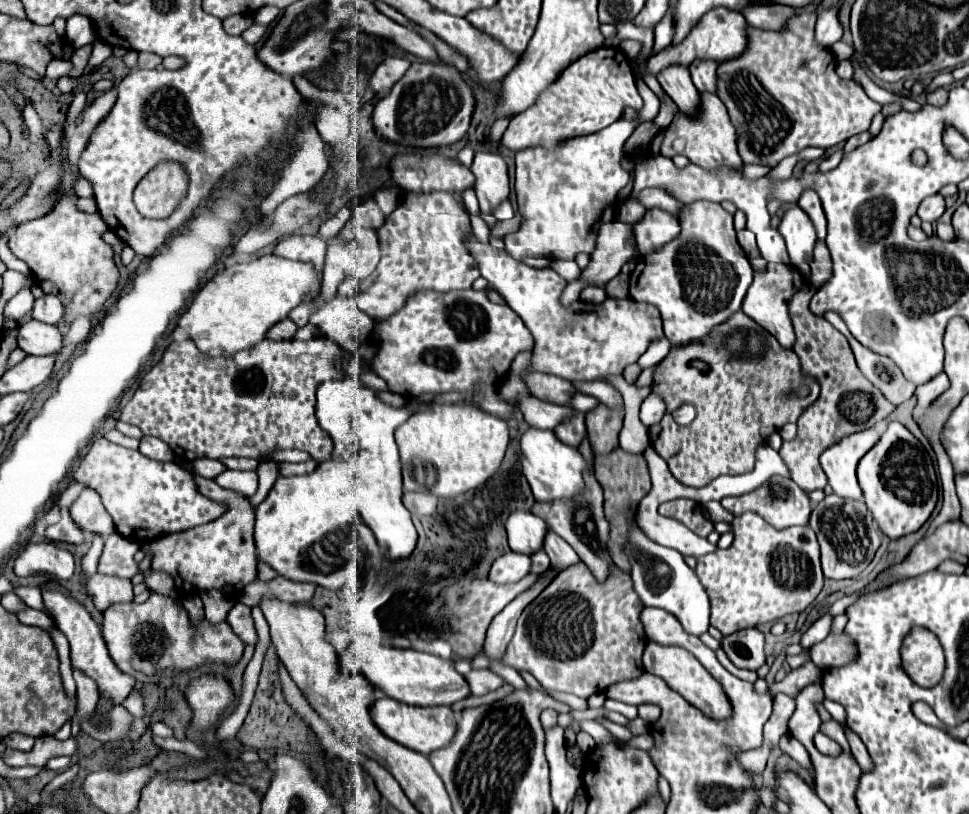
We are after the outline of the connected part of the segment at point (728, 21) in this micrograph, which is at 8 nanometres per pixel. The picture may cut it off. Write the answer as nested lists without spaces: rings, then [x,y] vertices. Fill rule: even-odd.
[[[672,2],[668,8],[668,16],[664,20],[660,20],[660,24],[656,26],[654,50],[659,53],[647,60],[644,70],[638,70],[640,76],[643,76],[644,72],[650,72],[656,76],[662,69],[674,64],[688,66],[696,56],[698,58],[710,58],[716,62],[724,62],[724,60],[740,56],[746,50],[746,44],[748,44],[746,28],[748,28],[748,24],[740,12],[732,12],[728,8],[716,8],[716,10],[708,12],[708,16],[704,16],[704,20],[700,20],[700,24],[696,24],[696,28],[692,28],[692,32],[688,34],[688,40],[684,40],[684,44],[678,44],[678,46],[670,44],[672,42],[672,20],[670,20],[670,16],[672,16]],[[662,48],[665,49],[660,52]]]

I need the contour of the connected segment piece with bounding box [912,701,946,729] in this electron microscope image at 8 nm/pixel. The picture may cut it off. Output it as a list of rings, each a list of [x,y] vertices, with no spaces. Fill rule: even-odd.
[[[918,701],[913,704],[912,712],[922,722],[928,725],[932,725],[939,728],[946,728],[940,723],[938,717],[934,714],[932,708],[922,701]]]

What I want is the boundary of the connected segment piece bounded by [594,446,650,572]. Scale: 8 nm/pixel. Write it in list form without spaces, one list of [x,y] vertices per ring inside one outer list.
[[[620,446],[614,448],[610,454],[604,456],[596,456],[594,458],[594,470],[596,470],[596,478],[604,488],[604,516],[608,516],[608,524],[610,524],[610,538],[608,538],[608,554],[612,556],[612,562],[628,572],[630,564],[628,564],[628,556],[620,552],[620,548],[626,544],[628,540],[628,520],[626,520],[626,508],[632,506],[634,502],[640,502],[642,496],[646,496],[650,492],[650,478],[648,478],[648,470],[646,470],[646,460],[642,458],[642,454],[630,454],[626,450],[622,450]]]

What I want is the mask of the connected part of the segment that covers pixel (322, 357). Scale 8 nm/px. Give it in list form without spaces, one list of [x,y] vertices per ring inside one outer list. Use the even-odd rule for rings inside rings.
[[[322,336],[312,338],[312,340],[306,340],[306,342],[300,342],[300,340],[280,340],[280,342],[262,340],[262,342],[258,342],[256,346],[248,348],[248,350],[240,350],[240,352],[236,352],[234,356],[228,356],[228,358],[204,356],[204,354],[196,348],[196,344],[194,344],[192,340],[184,340],[184,342],[180,342],[180,344],[178,344],[178,342],[172,342],[172,344],[166,348],[162,360],[142,378],[142,382],[140,382],[138,390],[134,392],[132,400],[122,408],[120,420],[138,426],[146,436],[156,436],[156,438],[164,440],[164,442],[172,448],[172,452],[174,452],[180,460],[186,460],[186,462],[192,462],[192,460],[196,460],[196,458],[232,458],[232,456],[260,458],[260,456],[264,456],[266,452],[276,450],[276,448],[282,448],[282,450],[284,450],[284,448],[304,450],[304,452],[308,452],[312,458],[316,458],[318,462],[324,462],[324,460],[330,458],[334,444],[332,444],[330,436],[318,426],[318,420],[316,420],[316,408],[314,408],[314,406],[316,406],[316,386],[322,384],[324,380],[334,380],[334,378],[342,378],[342,376],[344,376],[344,372],[338,370],[336,362],[342,360],[346,354],[350,354],[350,352],[340,350],[336,344],[332,344],[332,340],[326,340],[326,338],[322,338]]]

